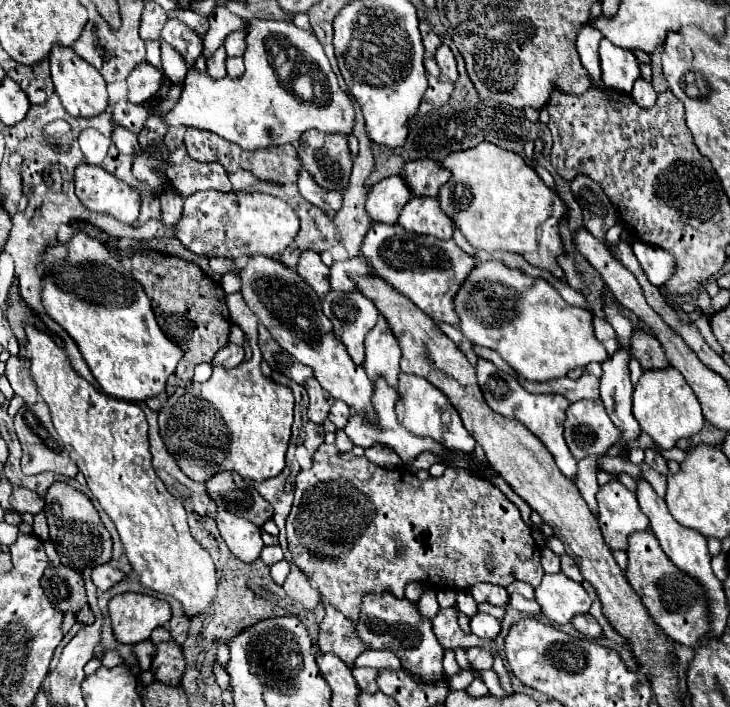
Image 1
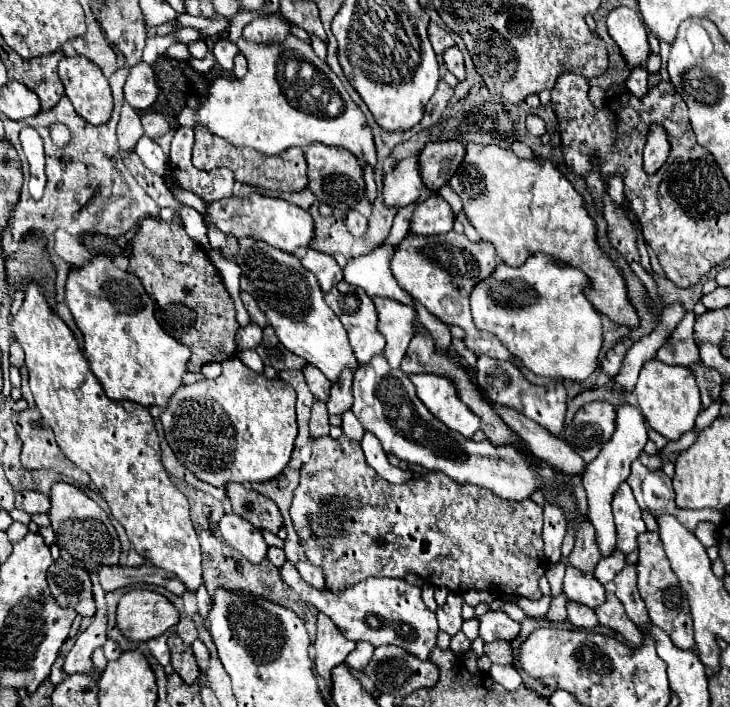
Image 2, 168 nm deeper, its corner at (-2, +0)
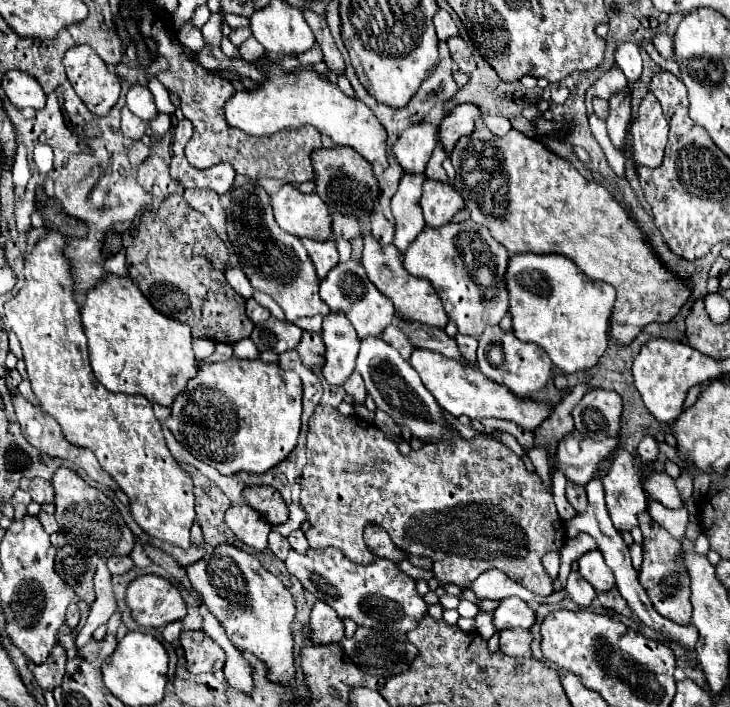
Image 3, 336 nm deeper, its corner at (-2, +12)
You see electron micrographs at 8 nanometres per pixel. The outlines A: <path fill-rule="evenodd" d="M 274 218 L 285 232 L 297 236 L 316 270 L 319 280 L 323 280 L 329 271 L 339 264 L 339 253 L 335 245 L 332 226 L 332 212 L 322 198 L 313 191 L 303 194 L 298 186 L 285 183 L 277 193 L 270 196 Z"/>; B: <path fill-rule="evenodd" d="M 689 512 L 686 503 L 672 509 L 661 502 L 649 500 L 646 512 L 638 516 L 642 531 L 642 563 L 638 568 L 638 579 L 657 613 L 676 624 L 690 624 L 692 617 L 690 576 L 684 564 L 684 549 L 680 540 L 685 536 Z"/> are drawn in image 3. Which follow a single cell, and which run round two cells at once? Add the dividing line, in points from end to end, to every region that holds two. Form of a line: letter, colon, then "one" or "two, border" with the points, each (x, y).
A: two, border (299, 238), (310, 237), (317, 240), (332, 238)
B: two, border (647, 509), (648, 513), (657, 522), (679, 540)

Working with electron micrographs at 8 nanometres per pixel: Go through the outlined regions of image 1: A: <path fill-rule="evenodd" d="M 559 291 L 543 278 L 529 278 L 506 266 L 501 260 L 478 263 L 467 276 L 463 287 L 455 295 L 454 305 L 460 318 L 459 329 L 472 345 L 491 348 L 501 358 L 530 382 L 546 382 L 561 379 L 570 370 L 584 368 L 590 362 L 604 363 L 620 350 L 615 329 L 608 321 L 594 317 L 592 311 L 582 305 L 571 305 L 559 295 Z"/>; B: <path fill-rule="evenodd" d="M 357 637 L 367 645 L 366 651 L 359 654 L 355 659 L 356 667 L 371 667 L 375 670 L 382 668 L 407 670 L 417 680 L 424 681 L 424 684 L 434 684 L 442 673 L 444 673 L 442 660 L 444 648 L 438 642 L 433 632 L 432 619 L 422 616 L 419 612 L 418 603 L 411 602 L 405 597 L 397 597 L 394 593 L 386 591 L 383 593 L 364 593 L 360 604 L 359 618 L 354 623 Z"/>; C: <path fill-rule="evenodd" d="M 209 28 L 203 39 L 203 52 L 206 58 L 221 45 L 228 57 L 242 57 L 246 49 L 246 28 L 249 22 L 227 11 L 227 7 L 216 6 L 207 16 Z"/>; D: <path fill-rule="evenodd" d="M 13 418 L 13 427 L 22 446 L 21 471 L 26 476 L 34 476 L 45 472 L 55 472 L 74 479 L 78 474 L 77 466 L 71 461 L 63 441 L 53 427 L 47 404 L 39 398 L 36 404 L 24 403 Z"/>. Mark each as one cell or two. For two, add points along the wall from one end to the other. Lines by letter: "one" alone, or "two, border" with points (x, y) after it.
A: two, border (594, 317), (592, 319), (594, 336), (603, 346), (608, 358)
B: two, border (368, 647), (384, 648), (392, 651), (402, 666)
C: two, border (245, 30), (233, 31), (221, 44)
D: one

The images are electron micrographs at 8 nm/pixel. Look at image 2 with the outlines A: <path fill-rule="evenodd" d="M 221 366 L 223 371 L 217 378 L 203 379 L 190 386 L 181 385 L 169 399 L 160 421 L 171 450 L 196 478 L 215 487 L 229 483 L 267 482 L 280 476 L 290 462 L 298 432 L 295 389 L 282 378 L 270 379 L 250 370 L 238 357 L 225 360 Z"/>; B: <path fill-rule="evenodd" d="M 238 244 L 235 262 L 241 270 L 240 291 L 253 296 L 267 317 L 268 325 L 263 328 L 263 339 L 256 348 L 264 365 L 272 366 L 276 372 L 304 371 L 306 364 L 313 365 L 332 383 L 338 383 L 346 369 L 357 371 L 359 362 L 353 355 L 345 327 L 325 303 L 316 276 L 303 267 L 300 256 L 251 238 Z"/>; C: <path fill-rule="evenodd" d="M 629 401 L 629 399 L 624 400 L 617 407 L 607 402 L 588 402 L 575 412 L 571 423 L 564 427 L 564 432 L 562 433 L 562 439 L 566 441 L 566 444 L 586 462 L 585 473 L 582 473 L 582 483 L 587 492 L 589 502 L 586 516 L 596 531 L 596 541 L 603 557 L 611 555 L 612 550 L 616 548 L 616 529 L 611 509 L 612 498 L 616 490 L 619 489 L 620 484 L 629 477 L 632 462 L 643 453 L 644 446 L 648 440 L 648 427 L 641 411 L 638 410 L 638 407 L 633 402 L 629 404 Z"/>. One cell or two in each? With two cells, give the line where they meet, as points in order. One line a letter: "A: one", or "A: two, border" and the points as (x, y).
A: one
B: two, border (268, 325), (271, 326), (276, 337), (306, 363)
C: two, border (616, 407), (612, 434), (597, 455), (586, 464)

